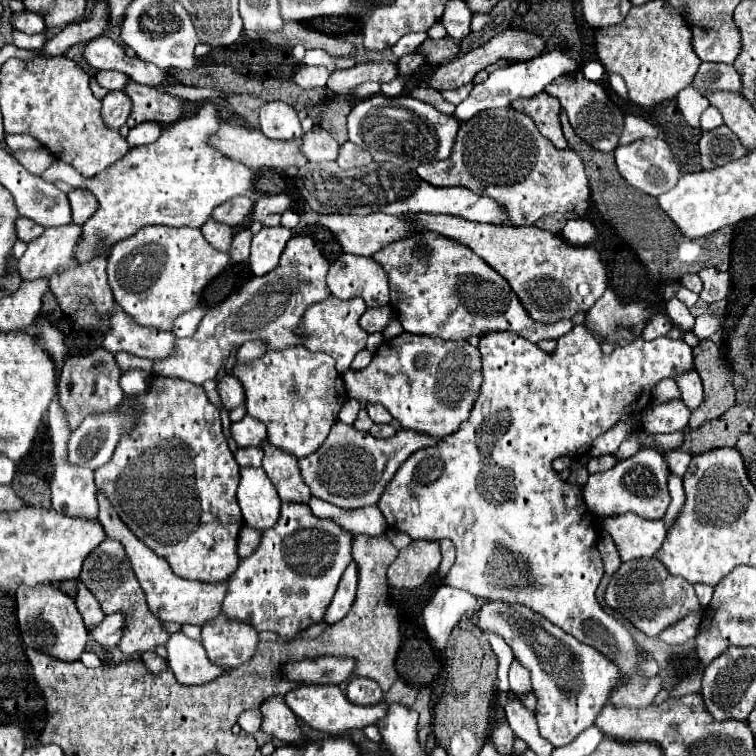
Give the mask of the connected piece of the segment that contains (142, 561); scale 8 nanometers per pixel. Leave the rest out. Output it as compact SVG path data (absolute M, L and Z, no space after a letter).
M97 490L97 502L99 502L99 522L103 524L107 538L119 540L125 546L125 552L133 564L133 572L147 596L147 604L151 612L155 612L163 622L179 622L179 624L195 624L203 626L211 616L217 616L221 612L221 602L225 598L225 582L219 584L207 584L207 582L193 582L193 580L183 580L171 572L171 566L159 558L153 550L149 550L143 542L135 538L135 534L121 522L117 516L115 508L111 502L105 498L101 490Z

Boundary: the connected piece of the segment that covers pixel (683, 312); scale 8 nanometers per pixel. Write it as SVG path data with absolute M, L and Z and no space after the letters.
M677 298L667 300L665 311L672 321L679 321L680 330L684 332L692 330L695 322L694 316L689 312L689 309L681 300L677 300Z

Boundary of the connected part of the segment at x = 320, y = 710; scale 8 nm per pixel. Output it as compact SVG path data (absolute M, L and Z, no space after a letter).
M299 686L291 692L287 692L283 698L285 698L285 704L295 712L297 718L301 718L305 724L309 724L311 728L325 732L325 734L339 734L339 732L351 730L351 728L365 728L365 726L381 720L381 716L385 716L385 710L387 710L383 702L377 706L351 704L339 686Z

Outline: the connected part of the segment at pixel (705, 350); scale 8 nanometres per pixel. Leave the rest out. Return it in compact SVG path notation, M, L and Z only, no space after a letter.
M701 340L693 348L693 356L695 370L703 380L705 400L699 410L691 414L689 428L699 428L703 422L719 418L723 412L727 412L735 404L737 390L729 376L731 370L725 364L725 358L721 356L721 348L717 344L713 344L711 340Z

